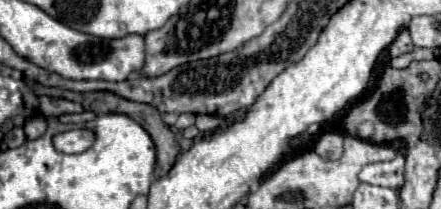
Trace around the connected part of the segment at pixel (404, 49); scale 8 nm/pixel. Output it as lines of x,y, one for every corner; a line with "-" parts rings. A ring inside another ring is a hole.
403,29
403,31
399,31
397,39
391,43
389,53
391,53
391,57
399,57
399,55
403,55
403,53
409,53
411,49
413,49
413,43
411,43
409,31
407,31
407,29

